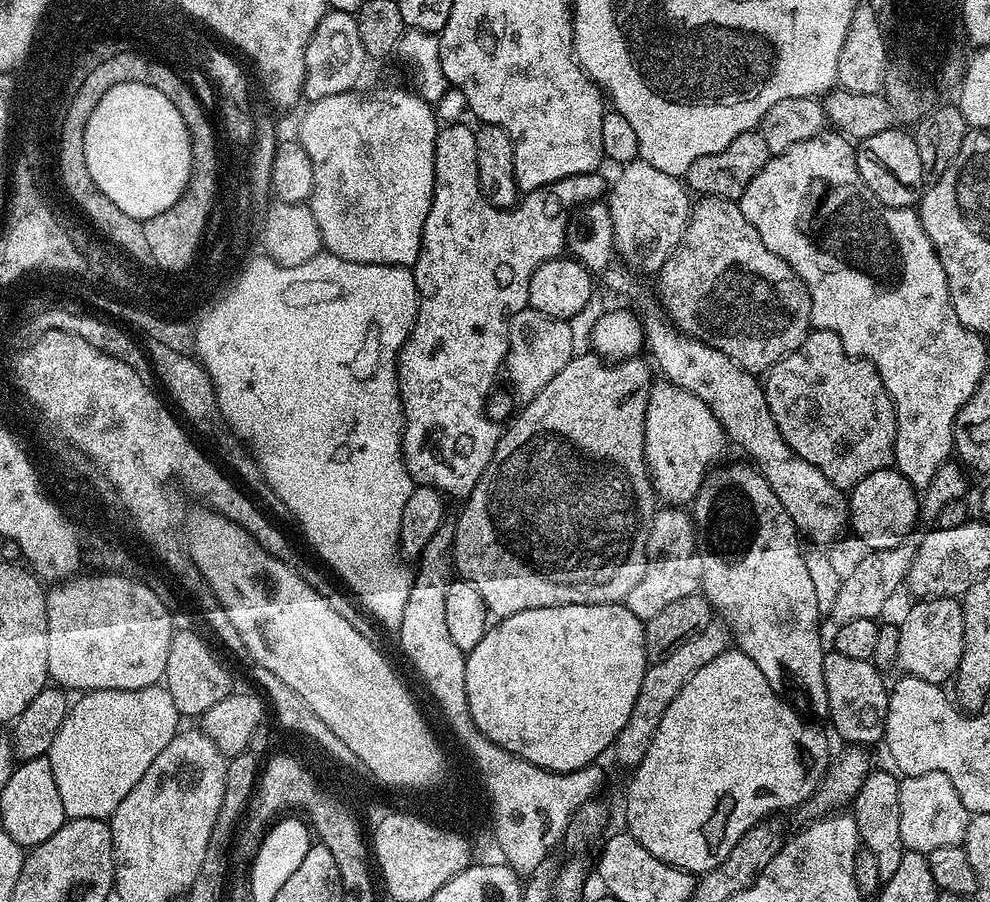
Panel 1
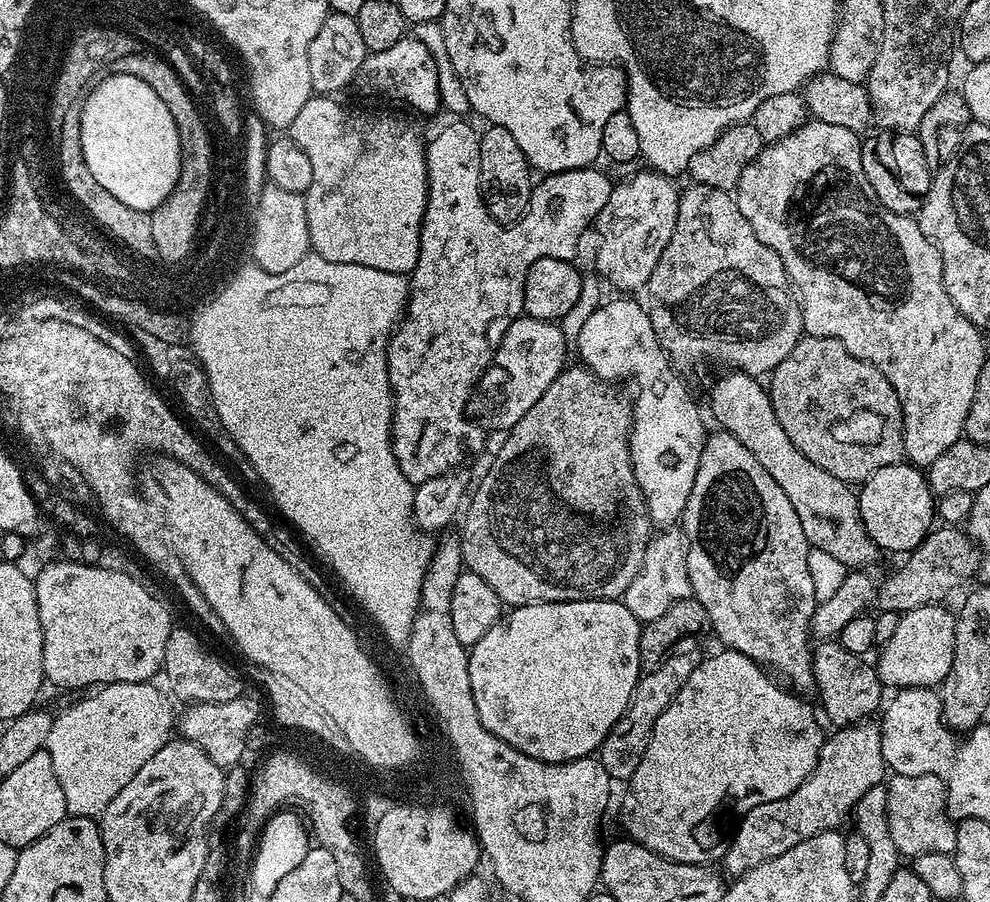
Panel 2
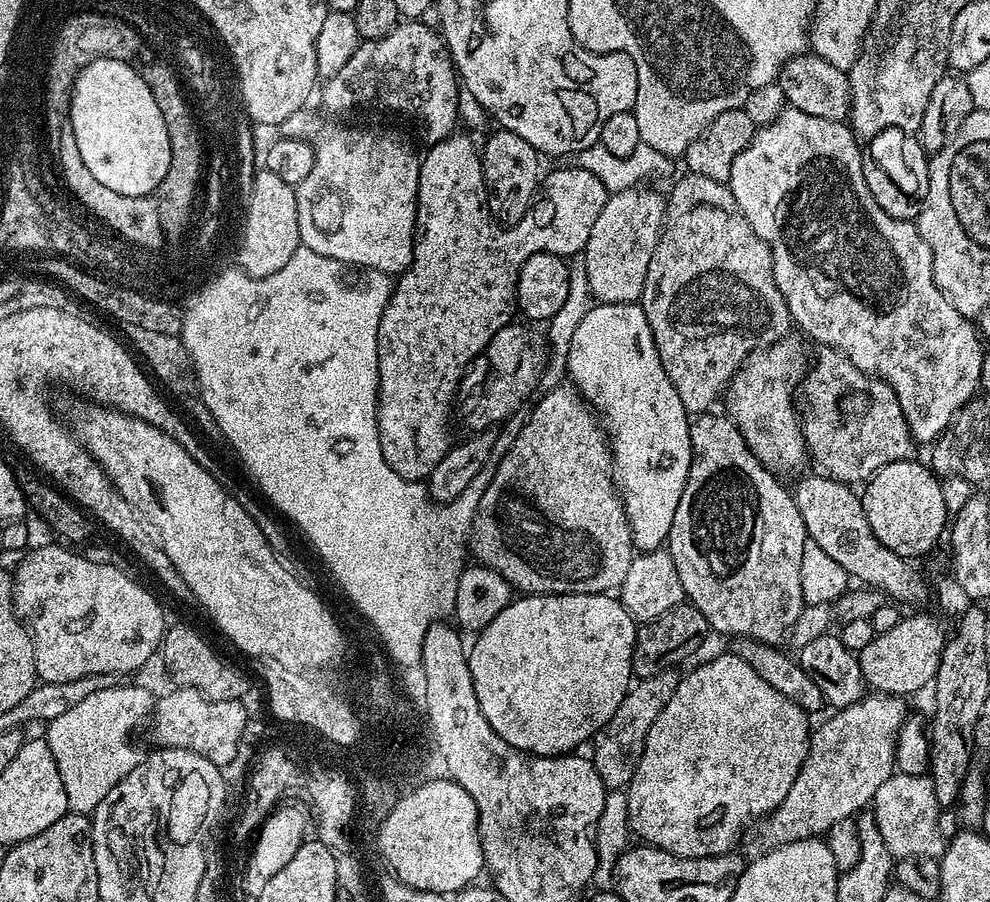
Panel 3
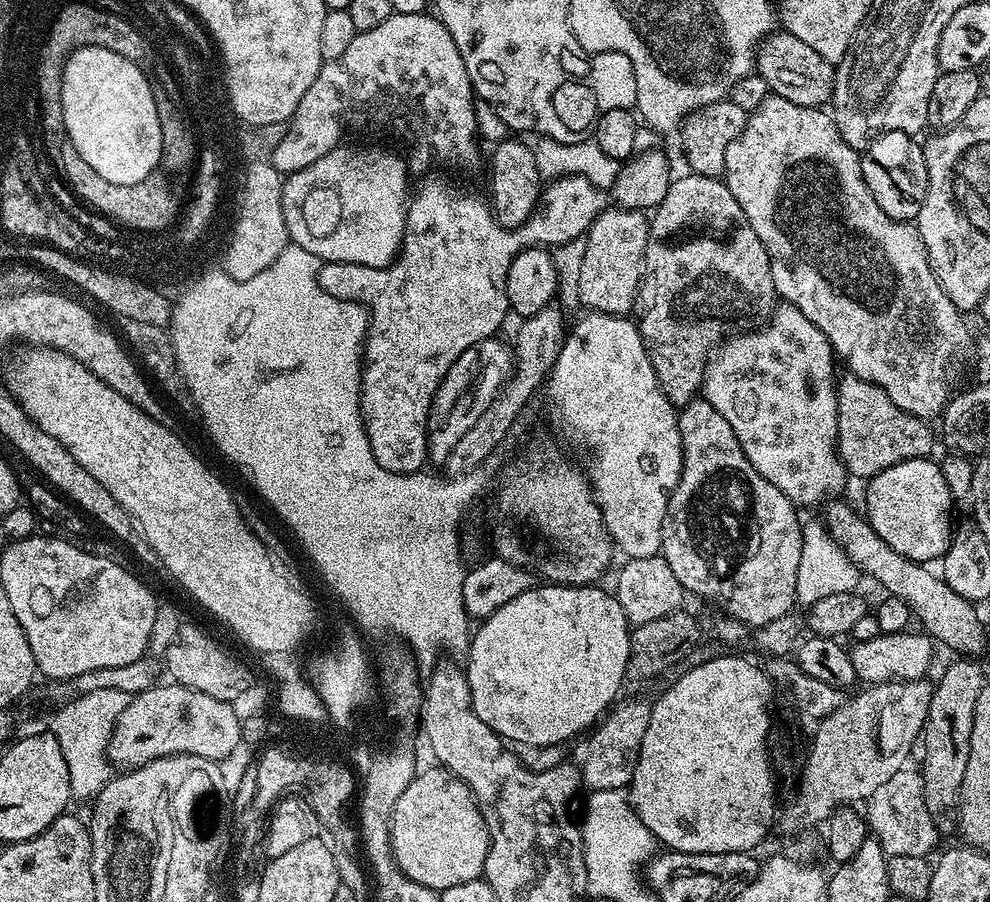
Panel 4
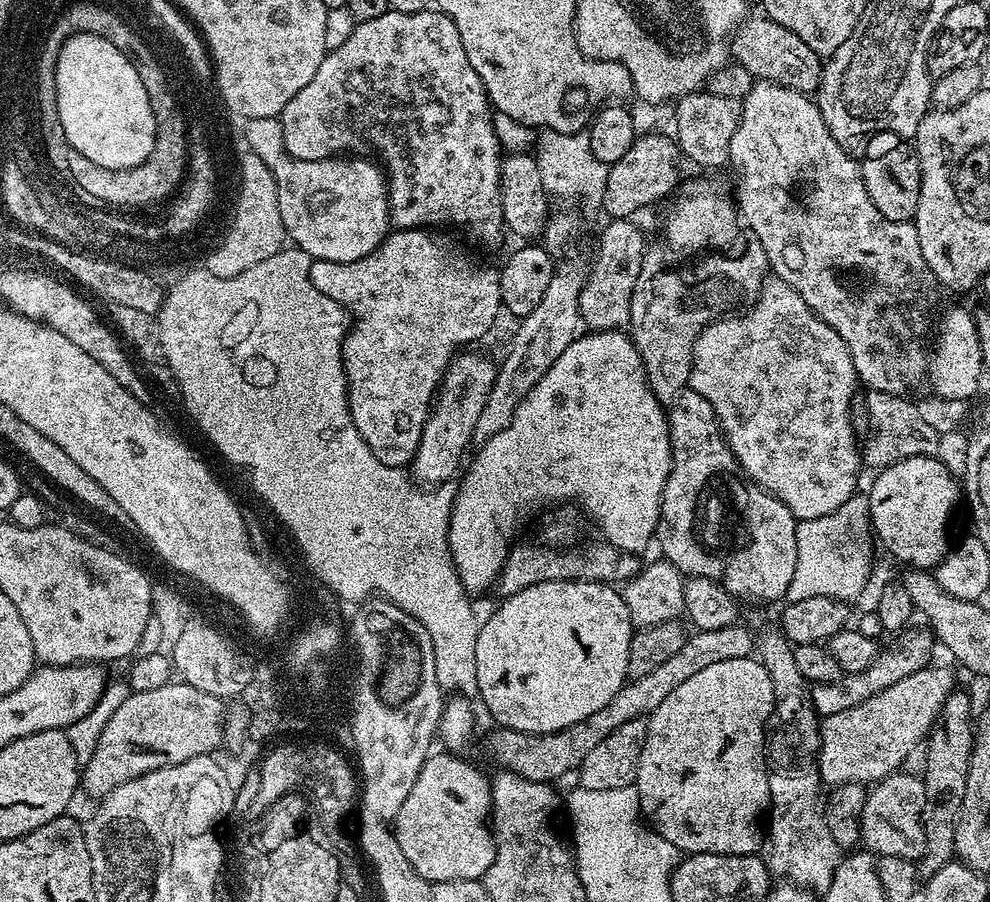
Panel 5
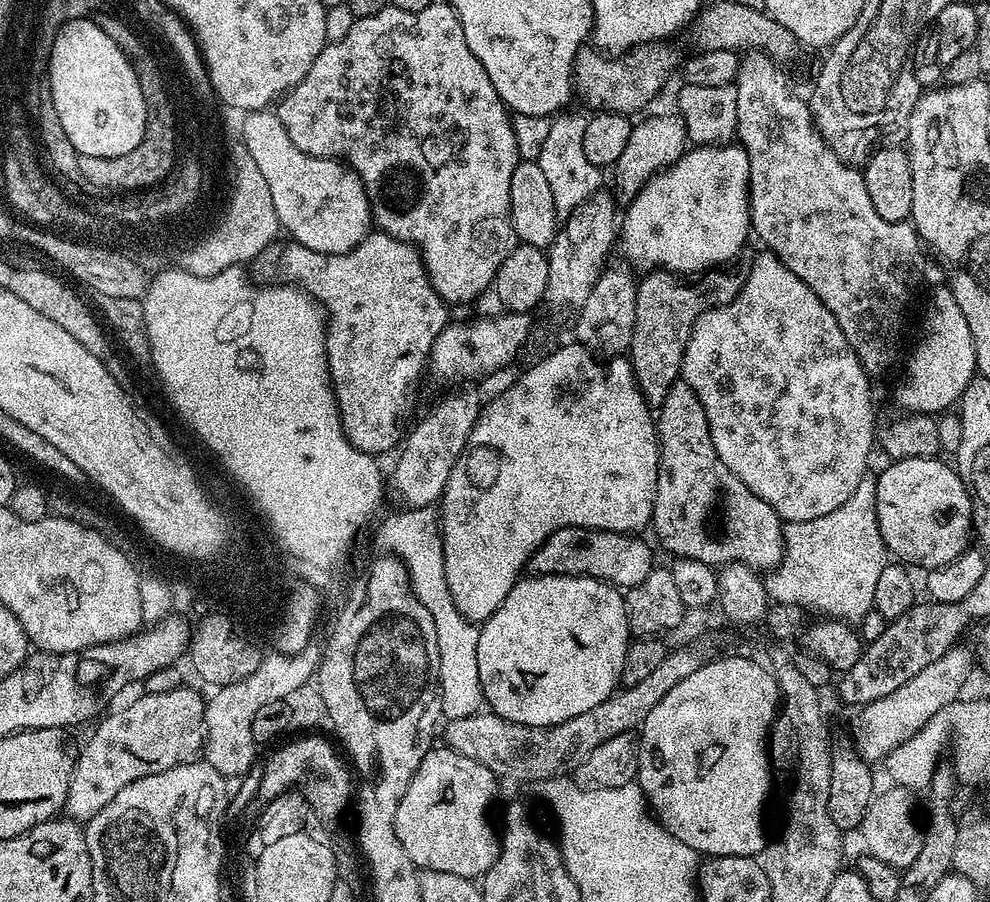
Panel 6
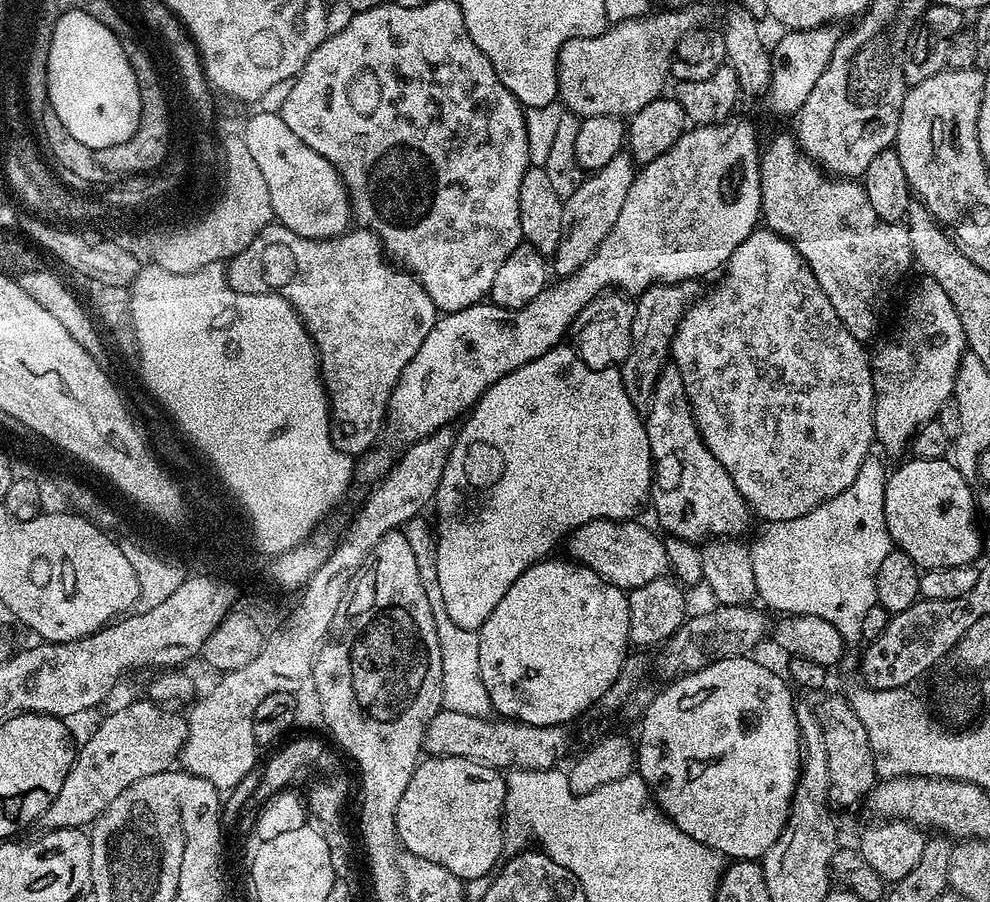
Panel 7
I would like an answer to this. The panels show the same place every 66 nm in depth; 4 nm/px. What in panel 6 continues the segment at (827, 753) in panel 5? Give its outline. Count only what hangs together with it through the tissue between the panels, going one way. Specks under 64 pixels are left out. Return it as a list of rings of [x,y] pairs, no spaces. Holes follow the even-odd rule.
[[[957,646],[952,648],[938,662],[930,662],[922,674],[914,674],[906,686],[898,686],[894,694],[886,694],[886,698],[878,698],[878,702],[870,702],[859,709],[860,712],[852,720],[852,740],[854,751],[865,762],[883,761],[899,744],[906,742],[926,722],[942,710],[942,706],[950,706],[961,699],[964,683],[968,680],[972,668],[974,672],[974,652],[971,647]]]

